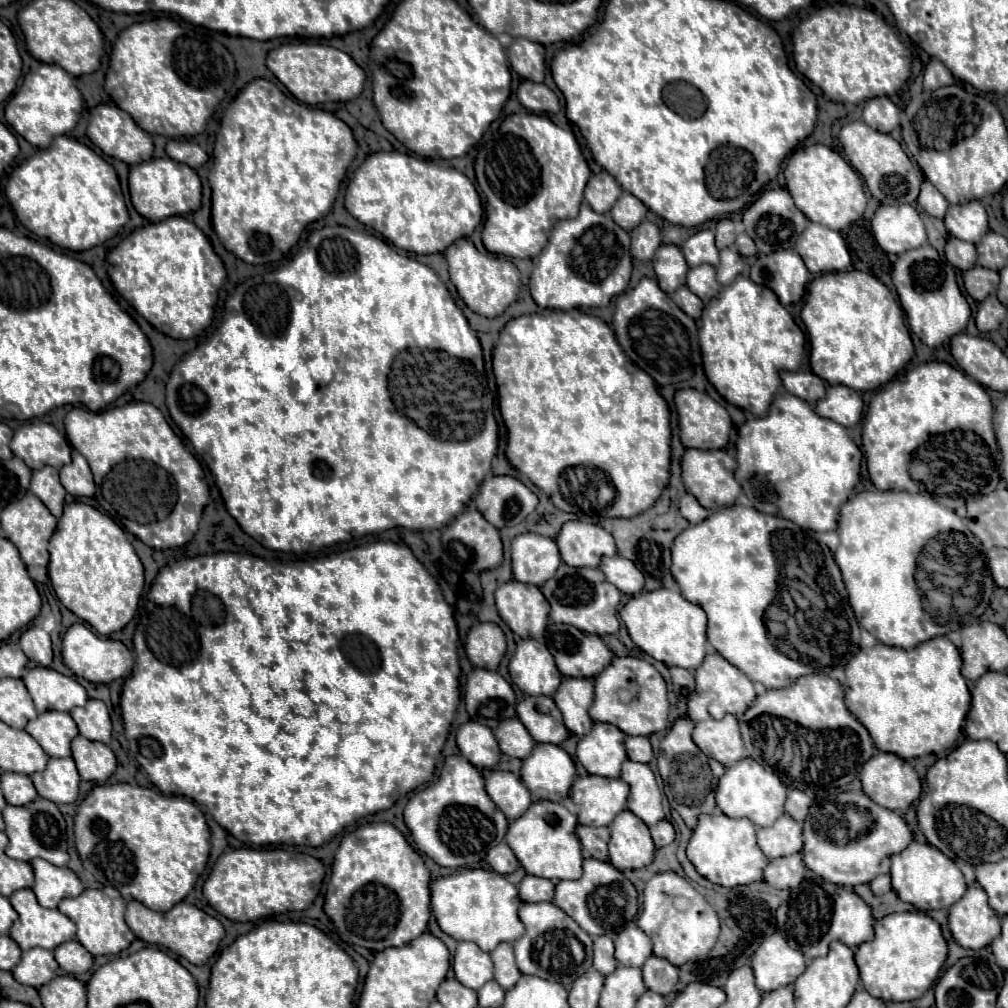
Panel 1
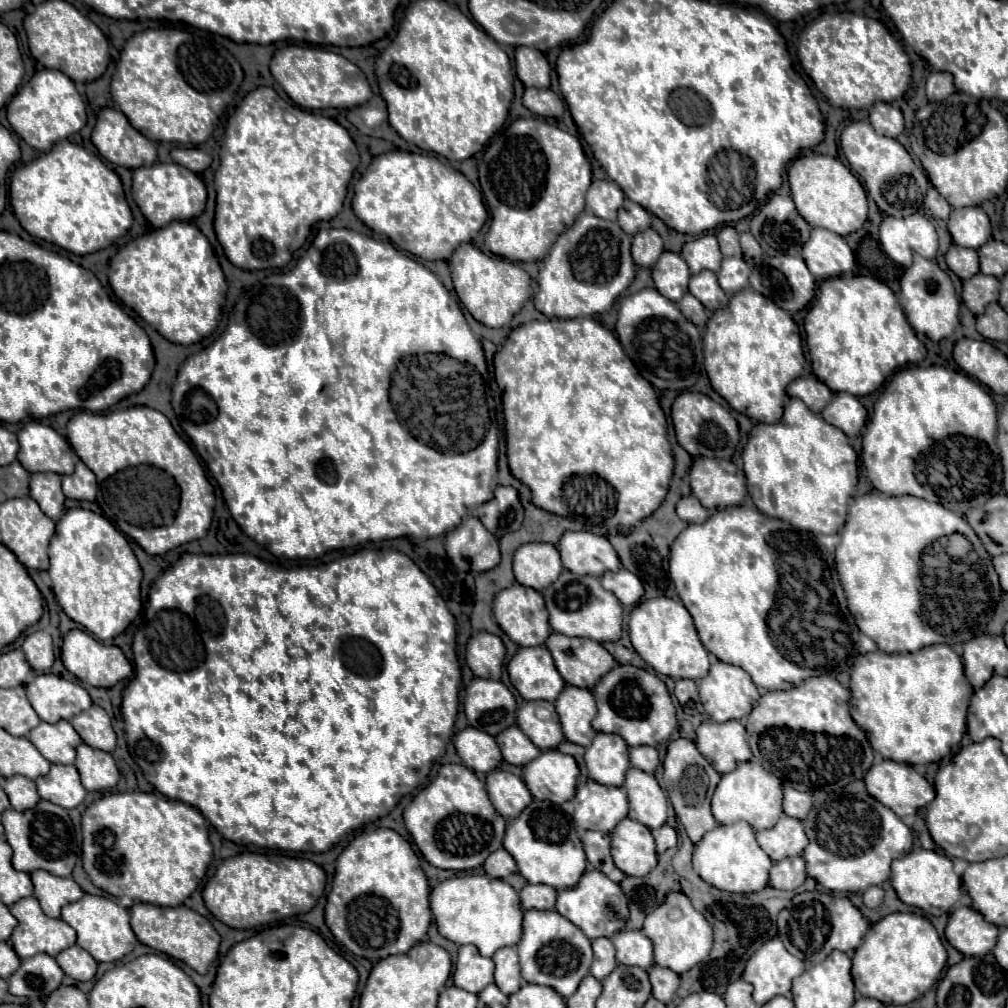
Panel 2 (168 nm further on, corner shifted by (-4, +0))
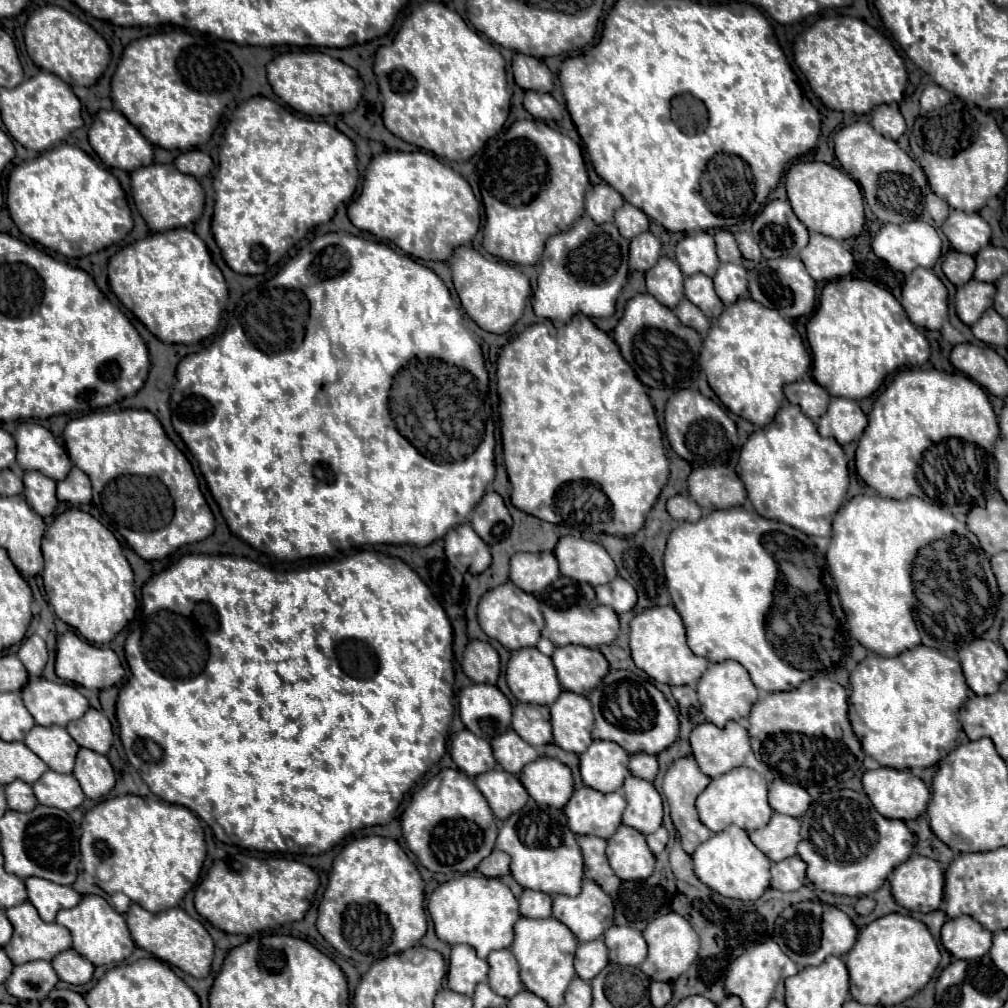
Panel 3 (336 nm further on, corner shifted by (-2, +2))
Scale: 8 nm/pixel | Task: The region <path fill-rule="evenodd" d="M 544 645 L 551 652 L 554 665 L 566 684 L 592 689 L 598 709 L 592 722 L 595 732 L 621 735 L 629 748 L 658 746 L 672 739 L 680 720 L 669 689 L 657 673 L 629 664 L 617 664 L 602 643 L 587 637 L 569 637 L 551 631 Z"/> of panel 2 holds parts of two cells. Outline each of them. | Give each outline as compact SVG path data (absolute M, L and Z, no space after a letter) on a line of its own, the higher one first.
M551 631L544 645L551 652L559 675L566 684L574 687L592 689L617 664L602 643L589 640L587 637L569 637Z
M616 664L592 687L592 692L598 709L597 716L593 718L593 729L595 732L621 735L629 748L667 743L679 726L680 720L676 716L669 689L657 673L629 664Z

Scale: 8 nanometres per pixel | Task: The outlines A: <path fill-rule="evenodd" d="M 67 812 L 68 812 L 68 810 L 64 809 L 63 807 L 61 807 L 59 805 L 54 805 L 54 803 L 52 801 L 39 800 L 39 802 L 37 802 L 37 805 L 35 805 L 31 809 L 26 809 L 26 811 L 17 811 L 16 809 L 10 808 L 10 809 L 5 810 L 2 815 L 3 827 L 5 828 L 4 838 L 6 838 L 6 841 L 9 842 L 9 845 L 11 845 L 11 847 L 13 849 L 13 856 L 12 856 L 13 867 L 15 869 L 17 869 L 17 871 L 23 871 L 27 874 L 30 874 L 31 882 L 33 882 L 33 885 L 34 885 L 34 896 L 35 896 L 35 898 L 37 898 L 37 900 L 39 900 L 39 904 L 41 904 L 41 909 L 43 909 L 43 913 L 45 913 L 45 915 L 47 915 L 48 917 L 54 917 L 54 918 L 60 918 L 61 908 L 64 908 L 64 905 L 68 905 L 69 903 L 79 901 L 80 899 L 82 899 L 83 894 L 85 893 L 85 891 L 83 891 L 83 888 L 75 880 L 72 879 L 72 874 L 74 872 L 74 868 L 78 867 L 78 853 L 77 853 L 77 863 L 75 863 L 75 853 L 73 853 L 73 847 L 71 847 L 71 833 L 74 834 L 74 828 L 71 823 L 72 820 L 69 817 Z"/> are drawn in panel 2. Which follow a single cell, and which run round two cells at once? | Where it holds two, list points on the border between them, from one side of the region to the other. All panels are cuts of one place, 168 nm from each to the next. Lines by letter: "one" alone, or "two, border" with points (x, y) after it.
A: two, border (30, 874), (37, 868), (44, 868), (58, 876), (71, 876)

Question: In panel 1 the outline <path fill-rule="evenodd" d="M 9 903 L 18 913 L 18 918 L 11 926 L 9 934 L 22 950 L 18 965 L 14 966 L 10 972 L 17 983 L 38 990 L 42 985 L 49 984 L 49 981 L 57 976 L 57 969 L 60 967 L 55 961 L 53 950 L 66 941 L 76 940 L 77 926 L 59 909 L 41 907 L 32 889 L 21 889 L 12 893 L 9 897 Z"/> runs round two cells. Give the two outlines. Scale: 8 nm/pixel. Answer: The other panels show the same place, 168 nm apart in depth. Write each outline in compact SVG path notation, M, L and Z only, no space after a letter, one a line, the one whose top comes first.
M21 889L12 893L9 897L9 903L18 913L18 918L11 926L9 934L13 941L19 945L22 952L34 949L34 947L52 951L66 941L76 940L77 926L75 923L57 908L46 909L46 907L41 907L32 889Z
M34 947L34 949L22 952L18 965L14 966L10 972L17 983L38 990L57 976L59 968L53 950Z

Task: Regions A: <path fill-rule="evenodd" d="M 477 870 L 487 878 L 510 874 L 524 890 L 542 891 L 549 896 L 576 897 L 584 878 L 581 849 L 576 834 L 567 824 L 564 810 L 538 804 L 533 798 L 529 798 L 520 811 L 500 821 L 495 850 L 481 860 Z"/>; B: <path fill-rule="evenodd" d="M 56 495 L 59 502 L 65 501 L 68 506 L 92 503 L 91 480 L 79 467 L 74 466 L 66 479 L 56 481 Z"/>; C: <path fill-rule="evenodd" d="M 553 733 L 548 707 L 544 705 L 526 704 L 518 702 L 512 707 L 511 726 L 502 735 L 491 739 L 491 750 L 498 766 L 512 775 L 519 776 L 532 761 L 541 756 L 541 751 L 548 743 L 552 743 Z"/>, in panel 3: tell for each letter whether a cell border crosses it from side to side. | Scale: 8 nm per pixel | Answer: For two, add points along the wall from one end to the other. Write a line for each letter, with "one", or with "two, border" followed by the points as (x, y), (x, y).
A: two, border (495, 849), (502, 850), (510, 857), (510, 873)
B: one
C: two, border (510, 729), (512, 728), (524, 740), (540, 749)

